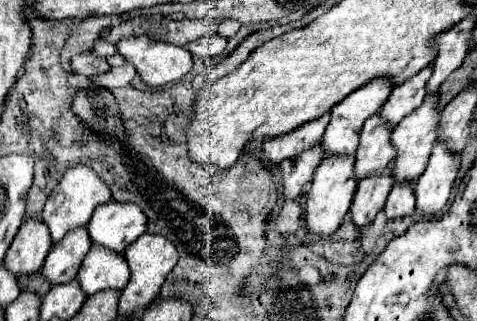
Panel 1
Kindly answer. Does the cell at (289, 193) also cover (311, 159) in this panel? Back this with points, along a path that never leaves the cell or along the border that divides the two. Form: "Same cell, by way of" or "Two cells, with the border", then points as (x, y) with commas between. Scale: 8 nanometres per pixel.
Same cell, by way of (296, 176)

